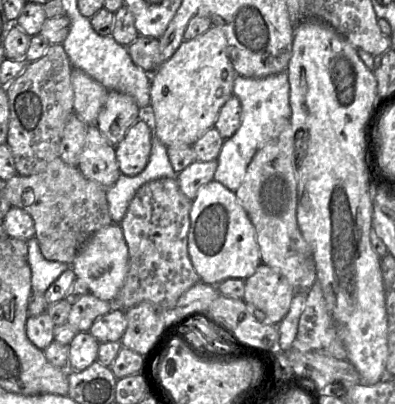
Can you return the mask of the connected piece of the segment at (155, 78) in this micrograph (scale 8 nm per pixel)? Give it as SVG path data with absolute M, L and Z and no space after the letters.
M211 26L205 33L184 40L177 51L151 75L150 96L155 115L155 136L165 145L193 145L207 130L214 127L222 106L233 95L237 73L229 56L225 33L220 27Z

